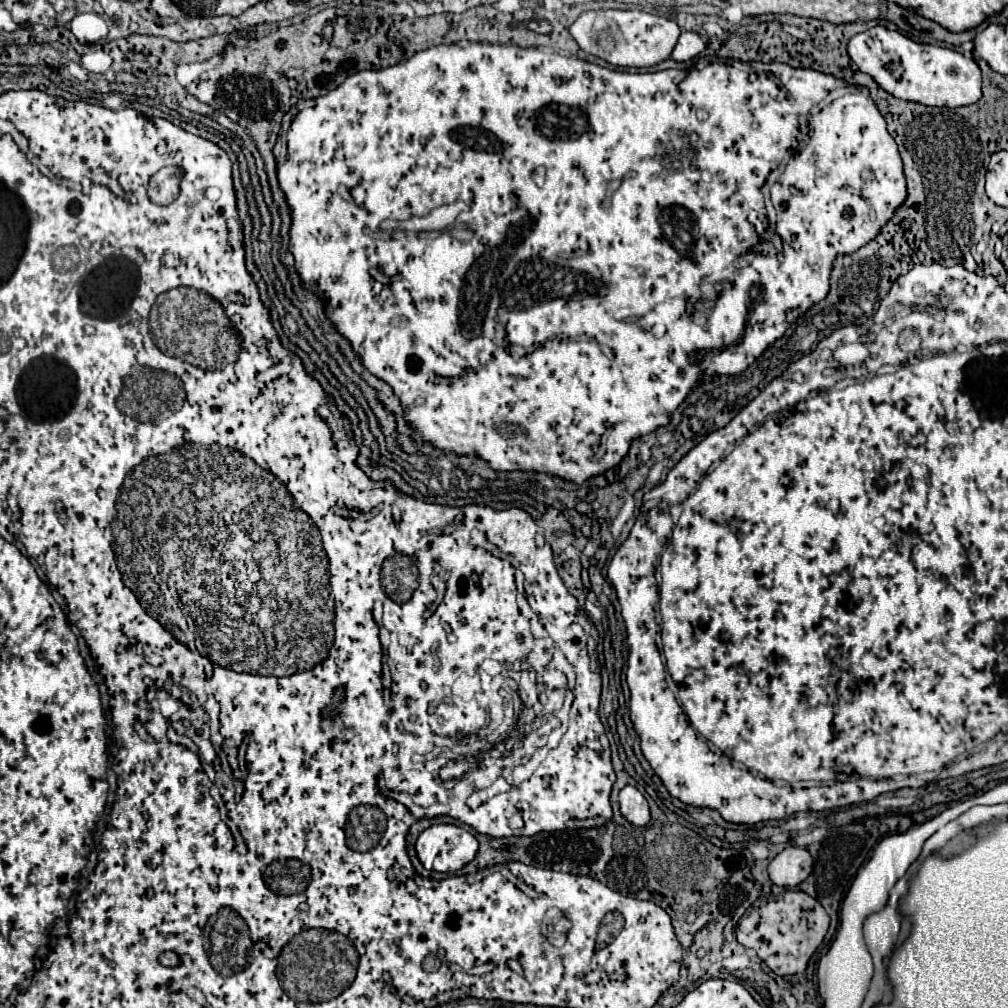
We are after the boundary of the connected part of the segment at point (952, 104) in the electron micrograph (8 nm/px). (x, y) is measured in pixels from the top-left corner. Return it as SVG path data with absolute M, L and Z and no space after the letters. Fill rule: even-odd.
M874 26L856 34L848 42L848 54L858 70L870 74L886 92L900 100L912 100L924 106L958 108L974 104L982 96L982 76L974 60L944 46L918 44L884 26Z

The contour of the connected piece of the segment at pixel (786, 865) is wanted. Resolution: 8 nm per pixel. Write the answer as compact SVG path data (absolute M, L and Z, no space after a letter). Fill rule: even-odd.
M798 846L784 848L770 864L768 874L776 886L796 888L812 872L812 856L808 850Z

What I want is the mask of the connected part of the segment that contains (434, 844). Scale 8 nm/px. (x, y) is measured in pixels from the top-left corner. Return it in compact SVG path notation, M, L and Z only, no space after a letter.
M454 824L430 826L416 840L416 852L424 868L436 872L456 872L474 860L478 840Z

